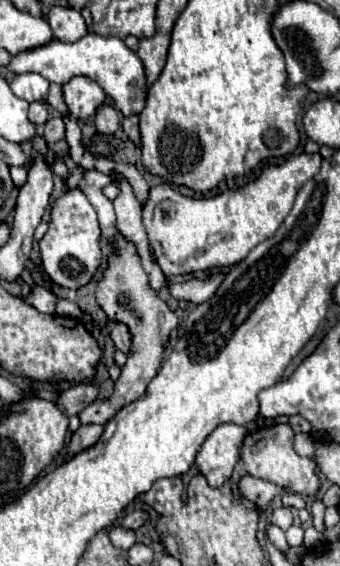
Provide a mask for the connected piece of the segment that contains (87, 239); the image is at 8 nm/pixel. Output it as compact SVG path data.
M75 188L65 192L53 204L53 216L49 222L49 230L39 242L43 270L49 278L61 288L79 288L87 284L101 264L101 248L99 248L99 222L93 206L85 198L85 194Z

